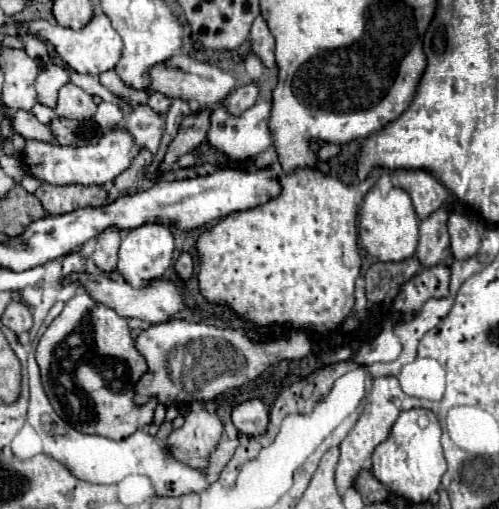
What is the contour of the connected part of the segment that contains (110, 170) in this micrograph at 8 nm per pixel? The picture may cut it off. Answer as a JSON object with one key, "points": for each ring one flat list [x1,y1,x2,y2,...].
{"points":[[112,128,90,146,60,146,28,140,24,152,24,170,48,184,108,184,130,166,134,152,136,146,132,134,126,128]]}

